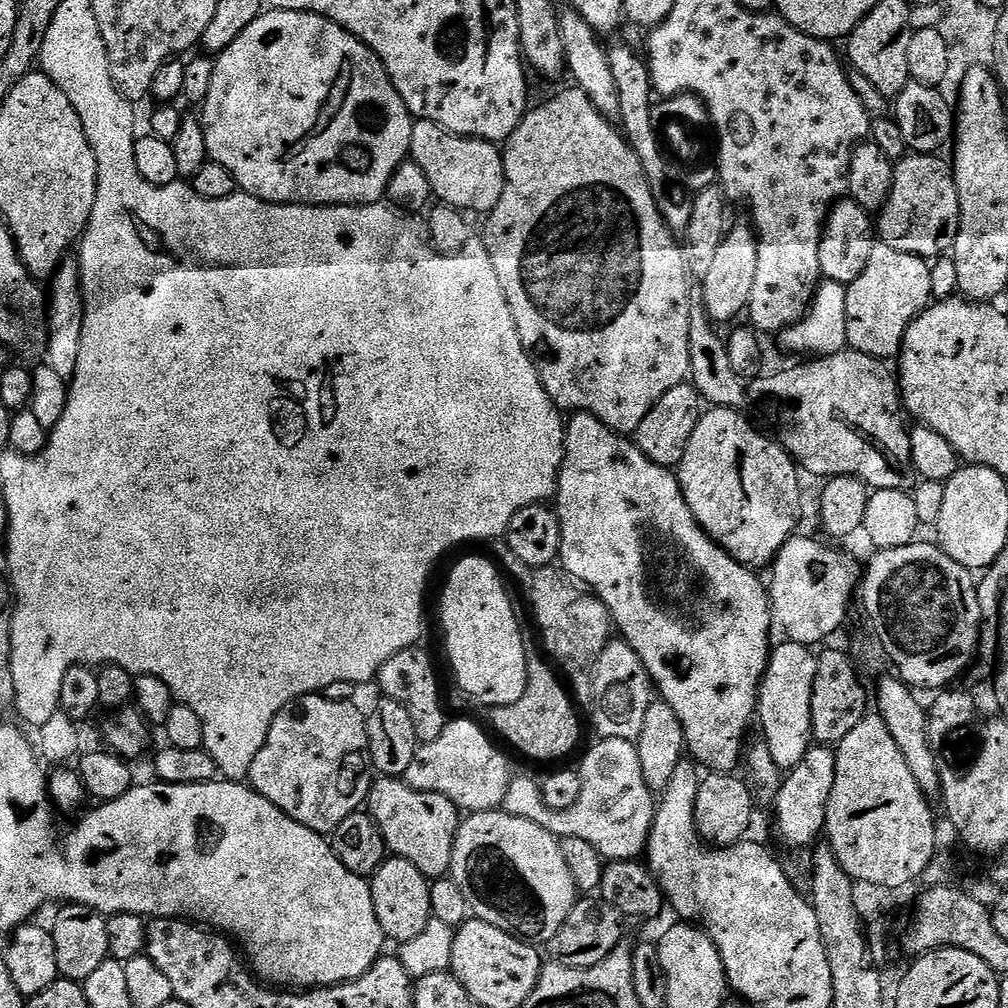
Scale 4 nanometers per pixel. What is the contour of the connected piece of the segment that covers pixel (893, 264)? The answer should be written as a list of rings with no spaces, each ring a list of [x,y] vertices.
[[[873,243],[866,268],[852,284],[847,285],[847,347],[885,362],[891,361],[891,356],[892,359],[899,357],[906,330],[933,303],[930,276],[931,267],[925,257],[894,250],[894,246]]]

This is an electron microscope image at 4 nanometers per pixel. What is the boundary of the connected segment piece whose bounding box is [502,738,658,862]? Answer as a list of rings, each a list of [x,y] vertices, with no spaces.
[[[600,738],[595,742],[597,744],[584,756],[584,768],[579,769],[582,790],[574,806],[564,810],[551,809],[543,801],[541,781],[516,774],[508,787],[503,811],[542,826],[551,836],[583,838],[605,861],[637,859],[648,847],[657,797],[646,778],[642,778],[642,762],[638,762],[638,750],[633,741]]]

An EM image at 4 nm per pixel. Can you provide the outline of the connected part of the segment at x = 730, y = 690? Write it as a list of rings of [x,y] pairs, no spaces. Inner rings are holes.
[[[589,412],[575,413],[567,421],[564,434],[564,465],[560,467],[560,483],[554,497],[554,504],[558,509],[562,530],[559,563],[573,578],[582,581],[595,595],[600,597],[600,601],[608,608],[608,613],[612,616],[619,635],[627,640],[630,647],[638,654],[638,658],[642,658],[659,699],[665,700],[674,710],[674,714],[678,714],[678,722],[682,722],[684,742],[691,759],[697,765],[705,764],[712,772],[731,773],[735,769],[732,767],[735,764],[737,767],[741,763],[742,746],[740,748],[740,743],[744,740],[744,731],[747,730],[748,723],[751,720],[753,723],[757,715],[757,692],[769,659],[768,635],[771,634],[772,628],[774,629],[774,617],[770,592],[765,581],[763,584],[756,577],[759,575],[753,569],[747,564],[739,564],[726,549],[721,548],[716,541],[707,536],[694,518],[690,506],[686,506],[686,498],[680,489],[679,479],[669,469],[646,458],[646,454],[642,454],[642,450],[627,435],[612,432]]]

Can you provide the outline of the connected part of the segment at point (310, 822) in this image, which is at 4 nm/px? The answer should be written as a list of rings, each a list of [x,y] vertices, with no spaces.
[[[322,694],[300,696],[294,703],[282,709],[281,712],[276,715],[274,722],[270,726],[268,737],[262,746],[262,750],[258,750],[254,762],[248,767],[248,780],[250,781],[251,787],[255,788],[260,796],[266,797],[271,804],[278,806],[278,810],[282,810],[287,816],[294,818],[294,822],[298,822],[302,826],[306,826],[310,830],[321,834],[331,834],[335,832],[338,825],[346,822],[346,818],[350,818],[350,814],[361,811],[362,805],[367,801],[368,792],[372,788],[373,779],[372,755],[370,754],[368,722],[365,713],[360,713],[359,706],[352,700],[331,700]]]

